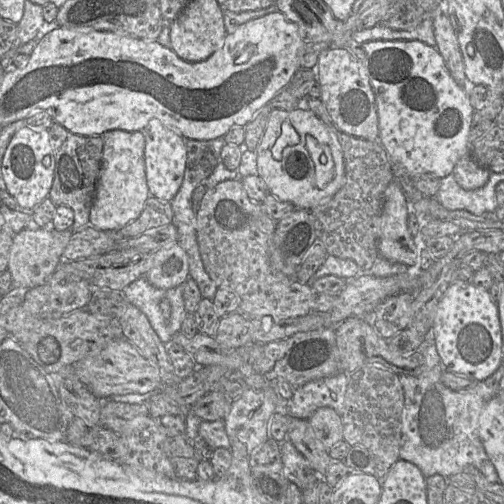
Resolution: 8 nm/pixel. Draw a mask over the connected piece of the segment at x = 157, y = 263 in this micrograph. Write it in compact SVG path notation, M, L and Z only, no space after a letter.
M177 242L153 252L153 263L145 278L160 289L184 284L189 279L189 262L182 246Z

